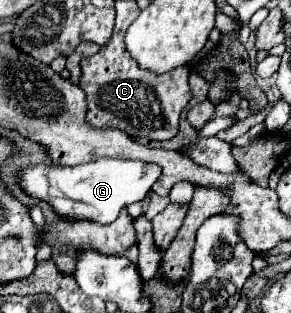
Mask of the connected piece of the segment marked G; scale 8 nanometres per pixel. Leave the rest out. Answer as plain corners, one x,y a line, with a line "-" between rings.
97,159
85,165
35,165
23,171
21,187
25,193
45,199
53,205
57,215
67,219
89,219
97,223
111,223
119,211
135,201
145,199
161,171
155,163
127,161
127,159

